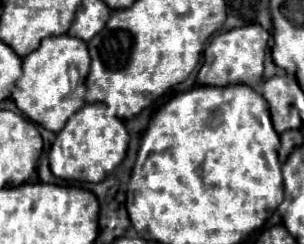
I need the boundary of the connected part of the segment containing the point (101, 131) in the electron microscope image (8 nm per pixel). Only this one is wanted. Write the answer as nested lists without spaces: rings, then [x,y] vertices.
[[[86,103],[76,111],[64,129],[56,135],[50,149],[50,169],[54,177],[64,181],[100,183],[114,167],[118,167],[128,149],[128,131],[118,117],[110,117],[102,103]]]

